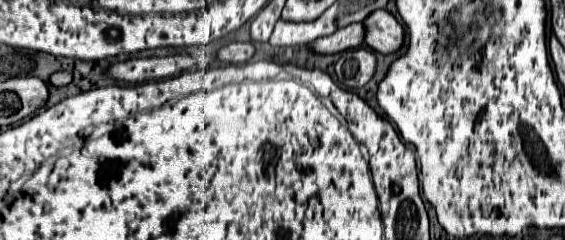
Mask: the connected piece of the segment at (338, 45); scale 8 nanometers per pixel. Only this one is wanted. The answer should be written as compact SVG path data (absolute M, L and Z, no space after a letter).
M350 24L342 30L336 30L336 34L328 36L328 38L318 38L318 42L310 44L310 48L316 54L336 54L336 52L344 52L348 48L358 48L364 46L364 24Z

